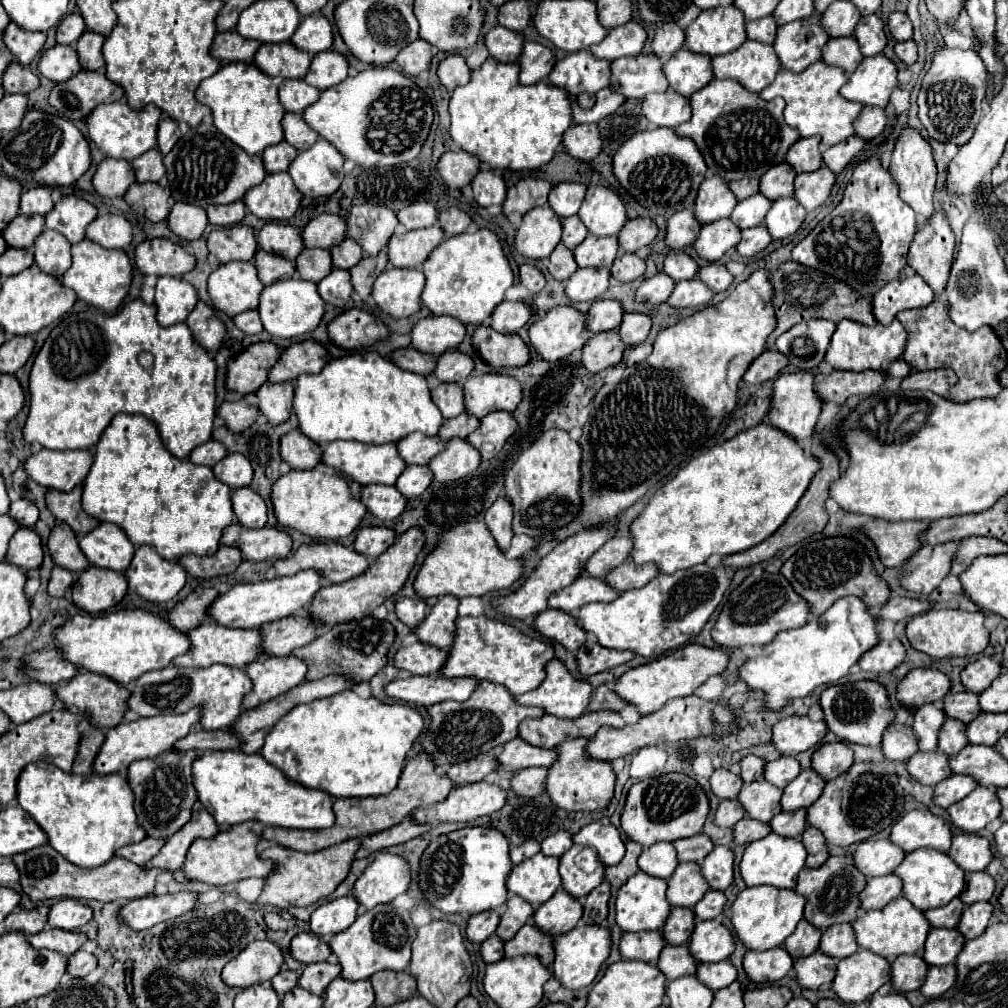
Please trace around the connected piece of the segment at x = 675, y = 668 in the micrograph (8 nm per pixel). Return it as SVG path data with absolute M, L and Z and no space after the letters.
M686 644L654 662L630 668L616 684L616 694L626 702L634 704L640 714L652 714L660 710L668 700L682 698L694 694L698 686L702 686L710 676L722 674L728 666L730 656L718 648L706 648L702 644Z

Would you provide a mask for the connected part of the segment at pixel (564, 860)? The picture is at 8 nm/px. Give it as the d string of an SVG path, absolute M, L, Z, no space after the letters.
M572 846L562 858L560 858L560 876L562 876L562 888L574 896L576 900L584 900L590 890L594 890L602 880L604 880L604 866L598 864L598 868L592 874L586 874L574 864L574 856L582 848Z

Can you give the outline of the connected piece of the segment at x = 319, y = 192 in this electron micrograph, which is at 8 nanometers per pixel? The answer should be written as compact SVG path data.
M320 138L312 148L300 152L288 166L288 174L302 196L320 198L330 196L338 190L344 180L342 174L344 158L336 154L336 148Z

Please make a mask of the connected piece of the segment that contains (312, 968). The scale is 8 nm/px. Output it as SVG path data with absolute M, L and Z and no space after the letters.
M318 962L318 964L310 964L304 968L304 972L298 978L298 986L302 986L304 990L322 996L326 986L338 978L340 974L340 964L328 964L328 962Z

